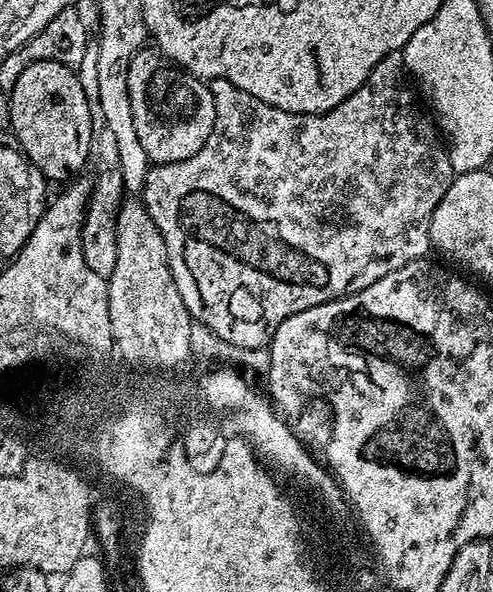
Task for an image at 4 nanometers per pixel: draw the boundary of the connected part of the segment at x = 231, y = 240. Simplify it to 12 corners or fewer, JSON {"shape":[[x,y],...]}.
{"shape":[[391,52],[328,112],[210,81],[141,193],[177,294],[268,347],[432,251],[457,173]]}

